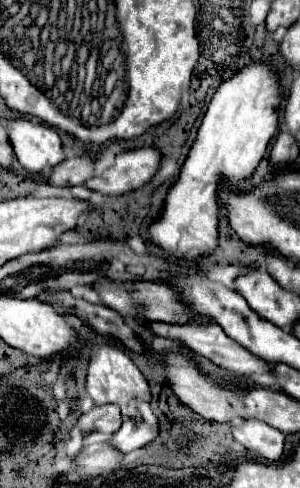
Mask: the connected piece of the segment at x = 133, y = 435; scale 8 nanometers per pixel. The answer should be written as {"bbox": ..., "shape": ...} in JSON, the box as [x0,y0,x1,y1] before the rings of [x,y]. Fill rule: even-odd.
{"bbox":[108,419,158,453],"shape":[[[126,419],[122,427],[108,439],[108,443],[120,453],[130,453],[134,449],[150,443],[158,433],[158,425],[148,425],[138,419]]]}

